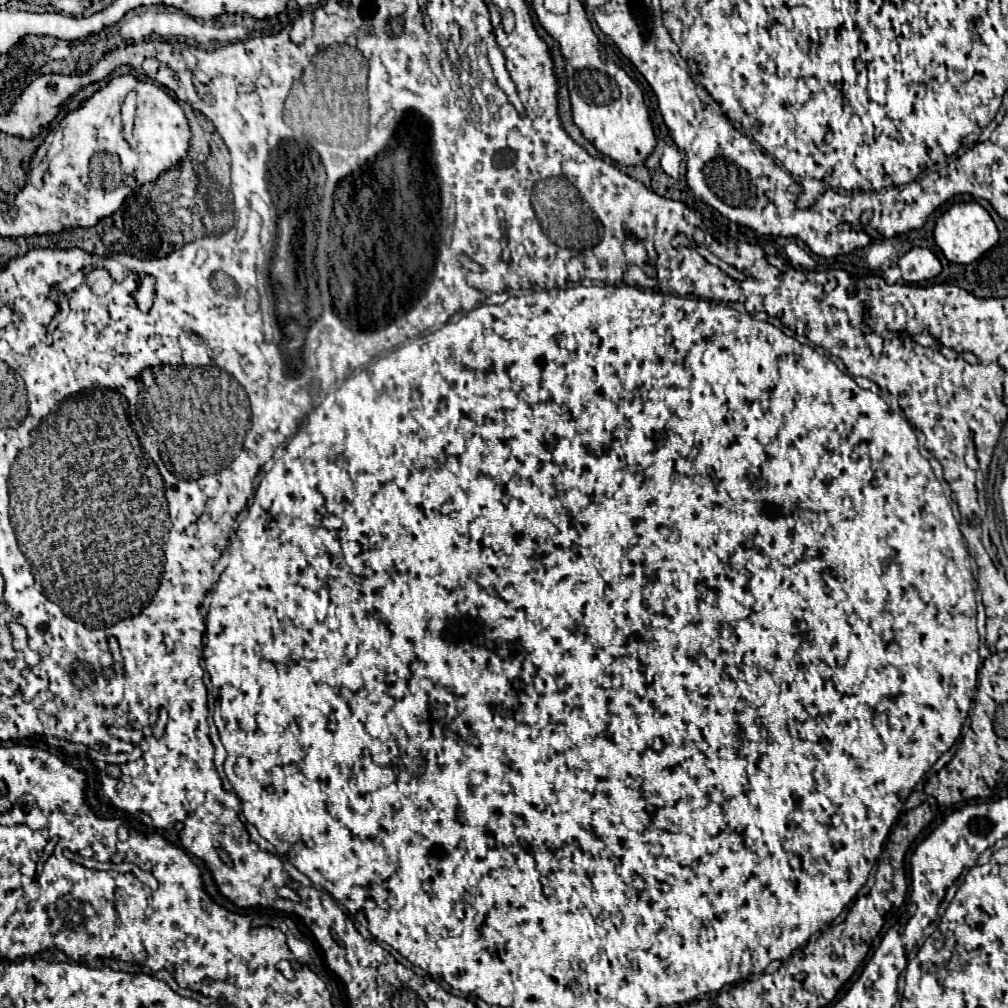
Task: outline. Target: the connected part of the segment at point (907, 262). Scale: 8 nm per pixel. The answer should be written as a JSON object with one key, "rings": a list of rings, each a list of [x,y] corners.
{"rings":[[[913,247],[907,255],[899,259],[899,269],[901,277],[907,283],[919,283],[933,279],[941,273],[941,263],[939,259],[931,253],[931,249],[925,247]]]}

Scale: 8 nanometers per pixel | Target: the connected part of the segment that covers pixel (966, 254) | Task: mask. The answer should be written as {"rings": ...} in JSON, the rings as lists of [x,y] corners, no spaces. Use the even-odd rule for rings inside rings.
{"rings":[[[975,201],[971,203],[955,203],[949,211],[945,211],[935,225],[935,243],[943,251],[943,255],[951,263],[973,263],[979,259],[985,251],[989,251],[997,241],[999,241],[999,231],[991,219],[991,215]]]}

